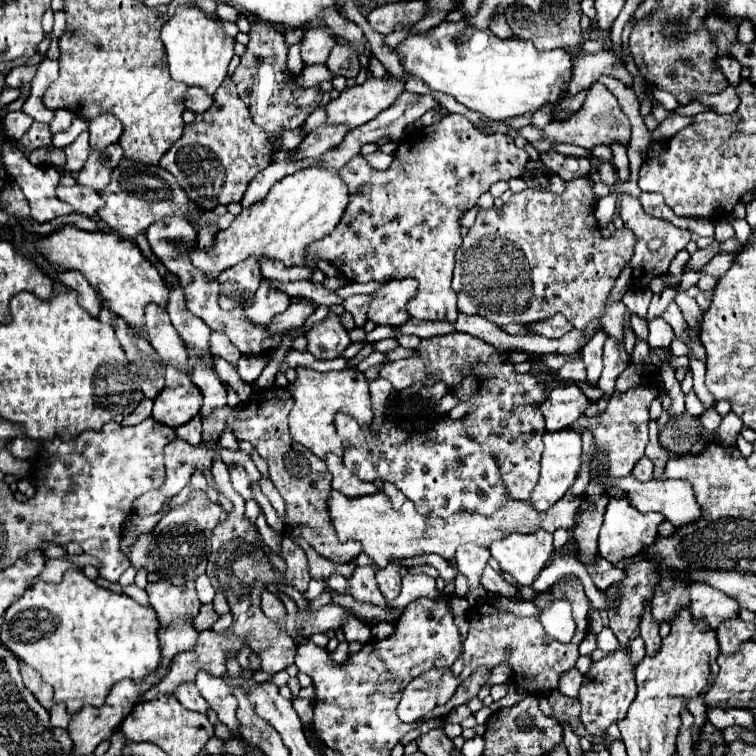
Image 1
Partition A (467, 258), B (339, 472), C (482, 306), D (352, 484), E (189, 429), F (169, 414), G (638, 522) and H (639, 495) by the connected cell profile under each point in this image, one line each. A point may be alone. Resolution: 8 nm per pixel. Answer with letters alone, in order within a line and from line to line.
A C
B D
E
F
G
H

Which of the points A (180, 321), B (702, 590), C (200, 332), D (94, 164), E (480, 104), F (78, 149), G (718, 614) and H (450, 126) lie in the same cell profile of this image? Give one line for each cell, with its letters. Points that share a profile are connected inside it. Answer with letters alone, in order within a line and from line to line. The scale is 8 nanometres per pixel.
A C
B G
D
E
F
H

